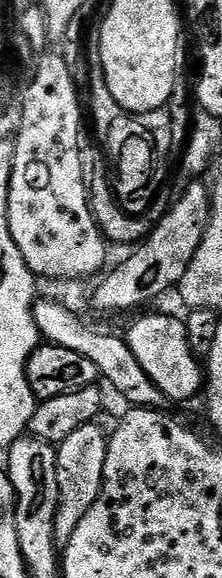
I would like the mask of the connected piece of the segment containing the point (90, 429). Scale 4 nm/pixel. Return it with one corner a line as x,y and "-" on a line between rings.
99,423
82,425
73,431
64,441
57,445
57,487
59,488
59,506
55,516
55,543
65,547
69,539
73,539
73,531
81,519
85,519
85,511
97,503
97,495
101,495
105,463
107,462
108,434
103,433

